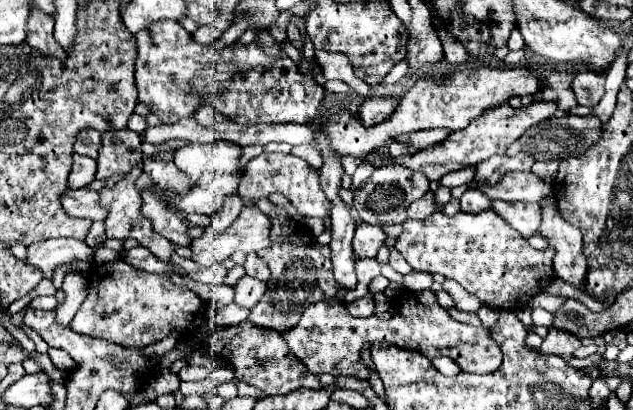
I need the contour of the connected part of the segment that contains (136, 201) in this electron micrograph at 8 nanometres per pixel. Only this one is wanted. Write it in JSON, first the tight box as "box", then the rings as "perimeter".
{"box":[100,165,176,265],"perimeter":[[[136,165],[128,175],[124,175],[122,181],[118,181],[112,189],[102,189],[100,195],[102,195],[102,205],[106,205],[108,209],[108,217],[104,221],[106,225],[106,237],[114,237],[114,239],[136,239],[142,247],[150,249],[160,261],[168,263],[168,265],[174,265],[170,255],[176,251],[176,245],[168,239],[164,239],[162,235],[158,235],[154,229],[152,229],[152,223],[146,221],[146,217],[142,215],[142,197],[140,197],[140,191],[136,189],[136,179],[142,175],[142,165]]]}

